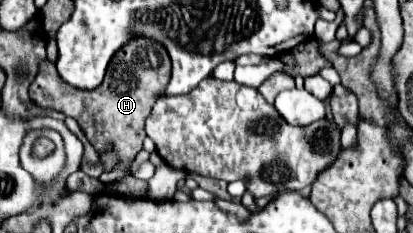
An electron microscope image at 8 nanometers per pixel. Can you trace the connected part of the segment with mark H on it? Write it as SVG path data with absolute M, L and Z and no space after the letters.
M136 36L114 54L114 60L110 60L108 64L104 82L94 90L78 90L66 84L58 76L56 66L50 60L44 60L40 64L40 72L34 84L30 86L30 98L42 108L60 110L66 116L72 116L84 130L90 144L100 154L106 152L106 144L112 142L118 160L130 166L134 156L142 150L142 142L146 138L144 120L150 114L156 96L162 92L168 80L170 80L170 56L166 48L156 40Z

